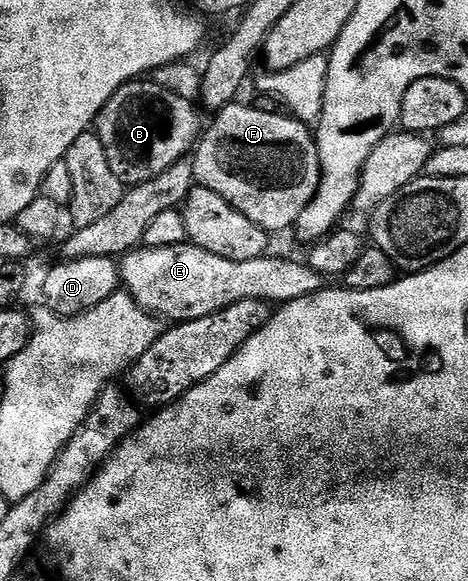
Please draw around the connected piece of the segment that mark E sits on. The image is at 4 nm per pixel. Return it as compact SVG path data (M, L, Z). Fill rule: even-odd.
M189 242L182 245L171 245L170 248L137 247L131 253L123 255L119 267L121 283L134 301L148 313L162 320L166 318L168 320L165 321L174 324L221 313L226 307L244 299L258 299L269 304L283 304L293 302L294 299L300 299L302 296L315 294L320 290L327 289L328 286L325 276L314 272L303 261L296 262L288 258L278 258L274 254L267 254L254 260L232 261L198 248Z

